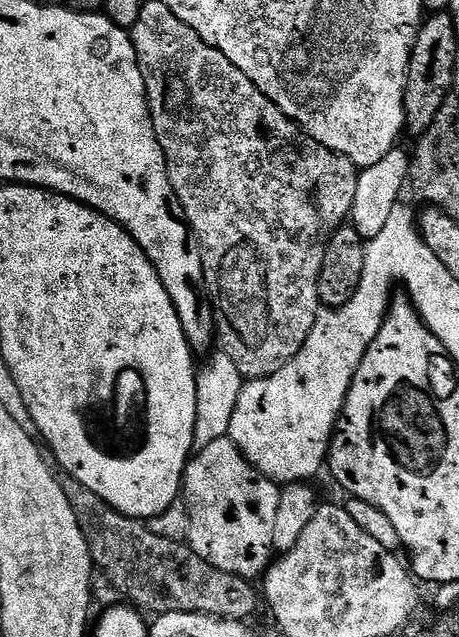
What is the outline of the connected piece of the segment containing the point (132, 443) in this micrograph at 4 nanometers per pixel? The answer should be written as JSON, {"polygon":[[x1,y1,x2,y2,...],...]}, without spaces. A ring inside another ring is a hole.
{"polygon":[[118,365,114,385,110,385,110,397,102,397,102,401,86,401,86,405,82,405,86,416,86,437,90,437,90,445,94,445,98,453,106,453,106,457,114,457,114,461,134,461,134,457,150,445,150,413,146,413,146,409,142,409,142,413,134,409,134,405,146,405,146,401,138,401,138,397,146,397,146,393,142,393,146,385,150,385,150,381,146,381,146,373,142,373,138,365],[110,409,122,413,118,425,114,425]]}

